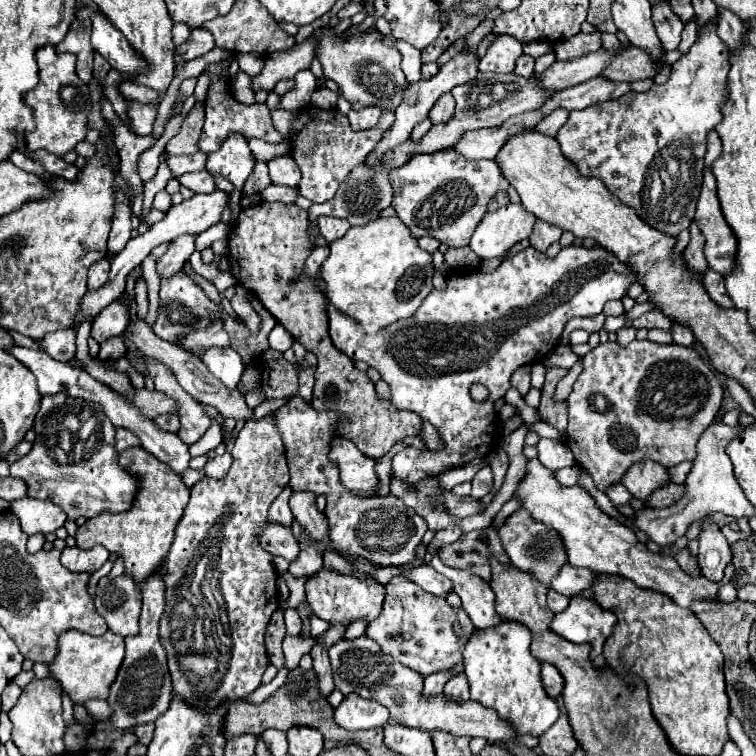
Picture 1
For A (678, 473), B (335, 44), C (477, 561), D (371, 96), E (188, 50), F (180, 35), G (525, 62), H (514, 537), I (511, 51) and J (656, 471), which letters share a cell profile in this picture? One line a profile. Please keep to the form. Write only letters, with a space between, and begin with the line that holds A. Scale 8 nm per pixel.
A
B D
C
E
F
G
H
I
J

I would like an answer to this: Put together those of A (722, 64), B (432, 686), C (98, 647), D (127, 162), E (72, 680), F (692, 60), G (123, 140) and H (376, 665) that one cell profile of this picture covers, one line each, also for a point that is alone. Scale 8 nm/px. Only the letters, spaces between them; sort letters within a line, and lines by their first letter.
A F
B
C E
D G
H

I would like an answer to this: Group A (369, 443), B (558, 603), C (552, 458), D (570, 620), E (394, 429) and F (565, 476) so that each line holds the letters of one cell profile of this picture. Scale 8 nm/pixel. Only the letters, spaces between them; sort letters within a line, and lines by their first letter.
A E
B
C
D
F

